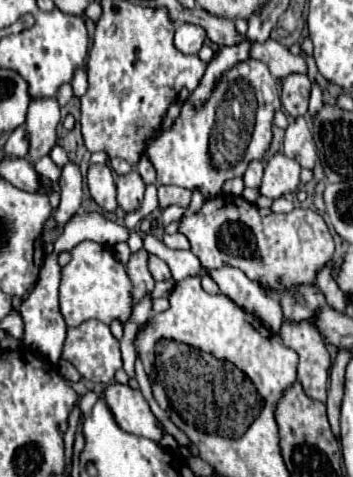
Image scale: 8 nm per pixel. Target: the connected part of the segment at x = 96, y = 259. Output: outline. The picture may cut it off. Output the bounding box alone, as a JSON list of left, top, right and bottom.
[60,241,132,327]

